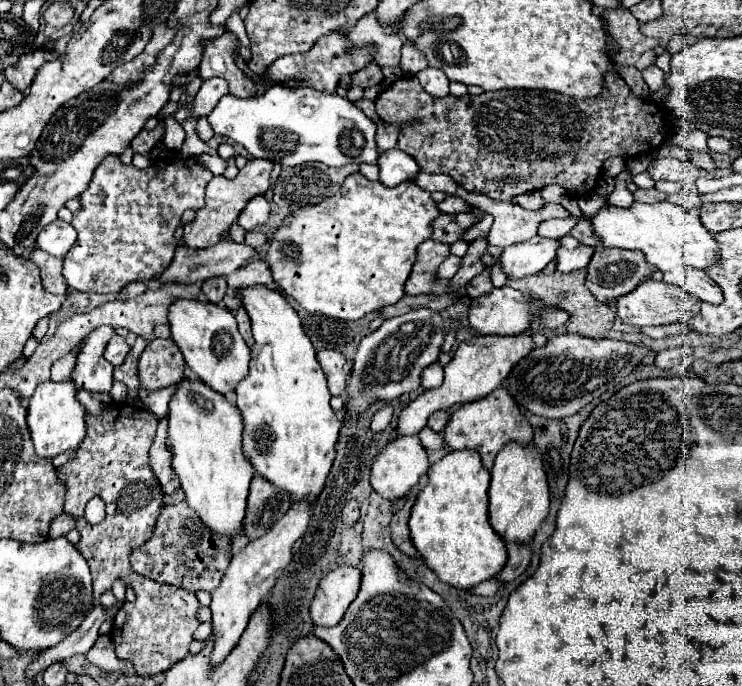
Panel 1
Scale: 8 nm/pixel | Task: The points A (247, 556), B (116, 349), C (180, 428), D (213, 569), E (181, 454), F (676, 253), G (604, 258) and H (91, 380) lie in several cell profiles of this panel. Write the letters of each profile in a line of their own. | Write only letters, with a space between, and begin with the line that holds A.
A
B
C E
D
F
G
H

